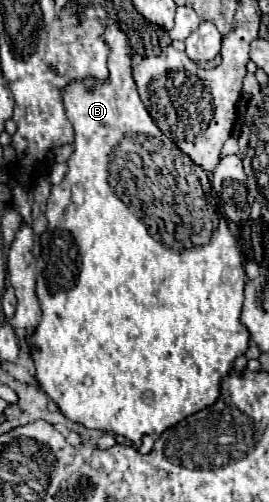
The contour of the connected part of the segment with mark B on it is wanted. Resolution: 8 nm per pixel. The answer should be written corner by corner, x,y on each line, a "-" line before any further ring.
113,22
103,32
103,42
109,46
109,78
99,82
87,76
79,82
71,82
63,88
63,104
69,122
73,124
73,154
67,160
67,174
61,184
51,188
47,198
47,230
41,234
41,254
37,260
37,300
43,310
41,322
35,326
33,334
27,338
31,348
31,358
35,362
35,378
43,392
59,406
59,410
71,420
91,430
113,432
125,436
135,448
141,446
145,434
159,436
167,428
185,420
187,416
211,406
219,400
219,384
231,372
233,360
247,352
249,332
239,322
239,314
244,303
244,286
247,276
244,271
244,258
238,248
235,236
229,232
225,216
217,208
217,200
211,192
207,172
199,168
185,152
181,152
153,122
147,108
143,106
137,84
133,80
133,50
125,30

